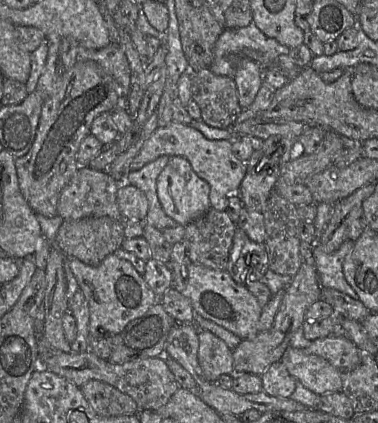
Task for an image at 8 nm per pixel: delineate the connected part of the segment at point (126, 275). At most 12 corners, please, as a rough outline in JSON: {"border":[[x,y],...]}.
{"border":[[115,253],[69,257],[96,338],[120,333],[158,302]]}

